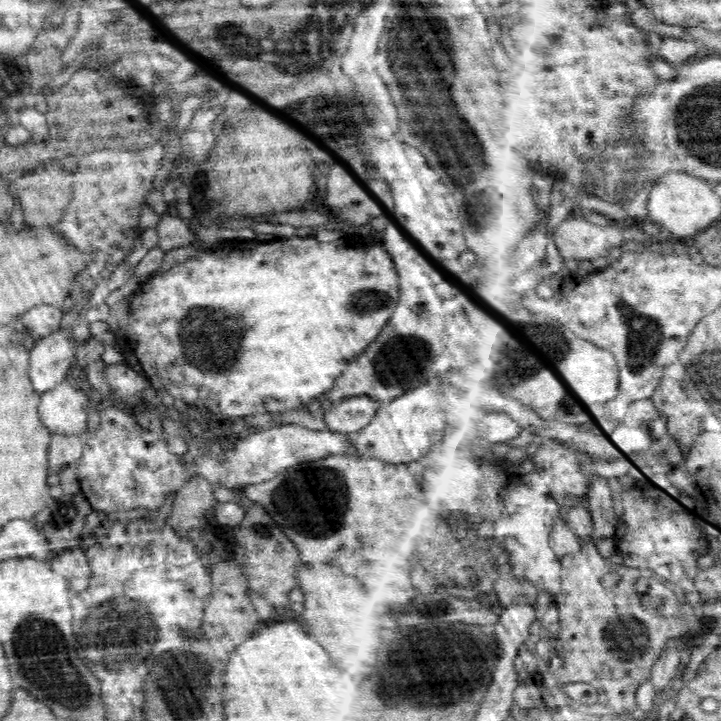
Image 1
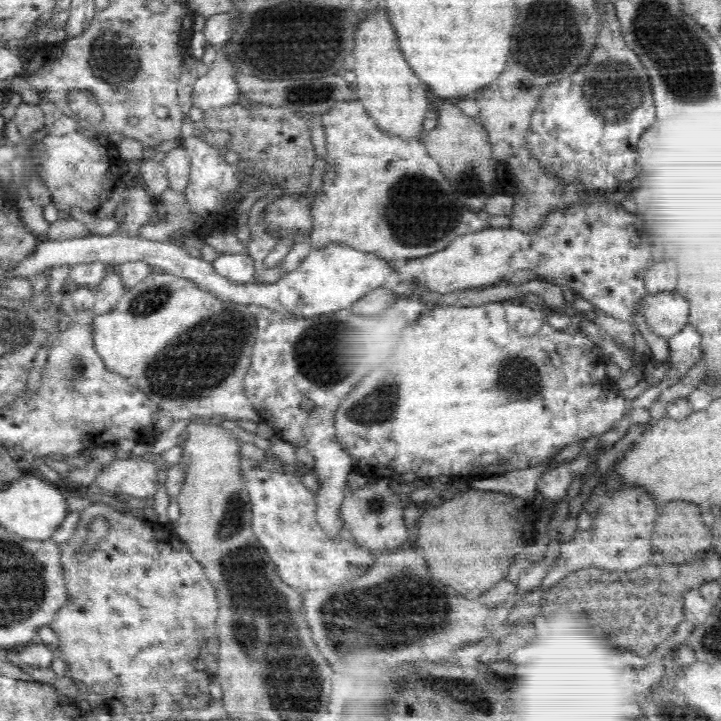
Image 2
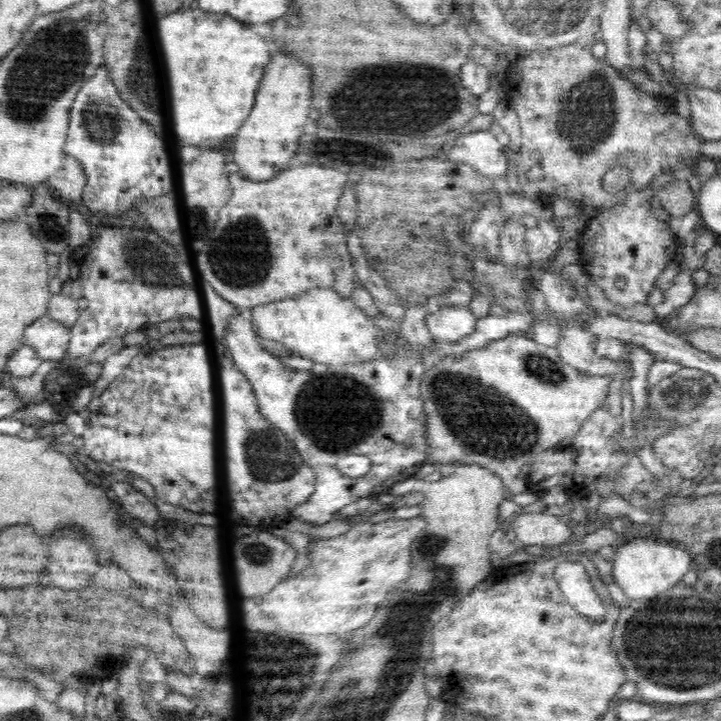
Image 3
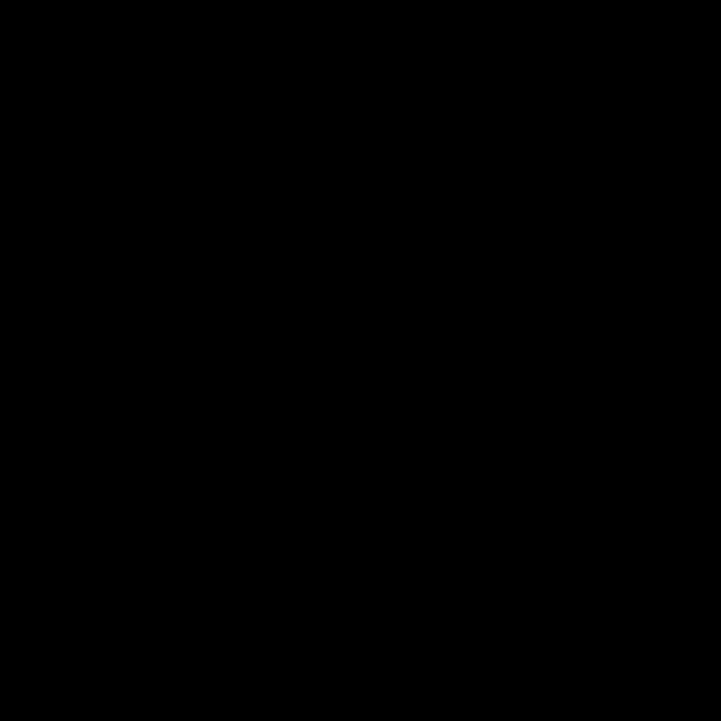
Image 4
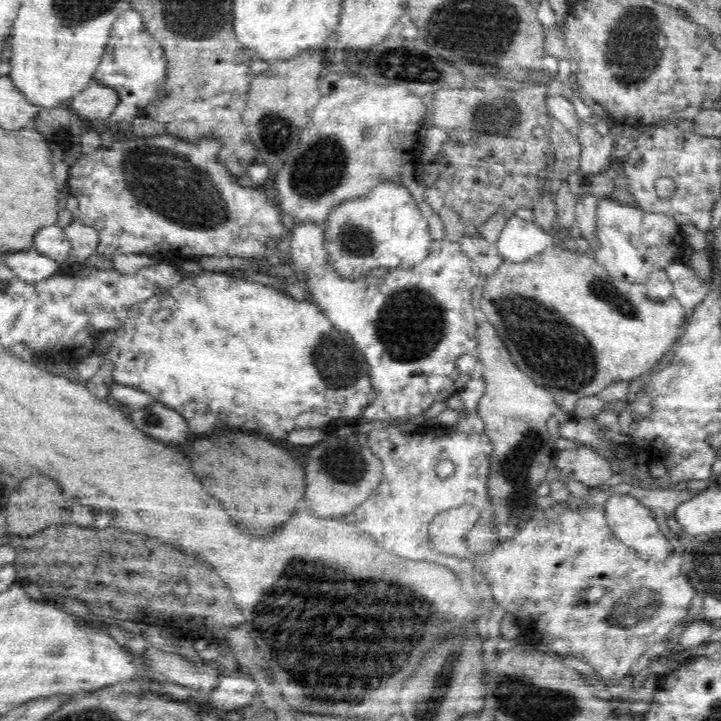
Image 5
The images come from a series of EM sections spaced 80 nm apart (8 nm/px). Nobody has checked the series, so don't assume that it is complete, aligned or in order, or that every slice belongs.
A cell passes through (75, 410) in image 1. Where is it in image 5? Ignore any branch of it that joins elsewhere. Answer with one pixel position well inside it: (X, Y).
(50, 241)

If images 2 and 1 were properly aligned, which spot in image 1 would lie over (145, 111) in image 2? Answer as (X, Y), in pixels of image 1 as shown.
(593, 584)

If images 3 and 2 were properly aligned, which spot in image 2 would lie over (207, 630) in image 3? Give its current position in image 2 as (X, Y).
(482, 597)

